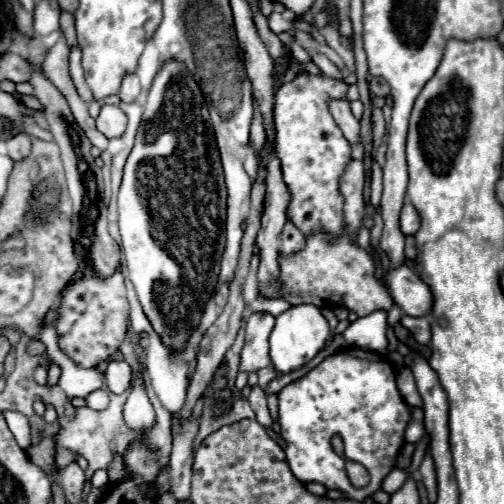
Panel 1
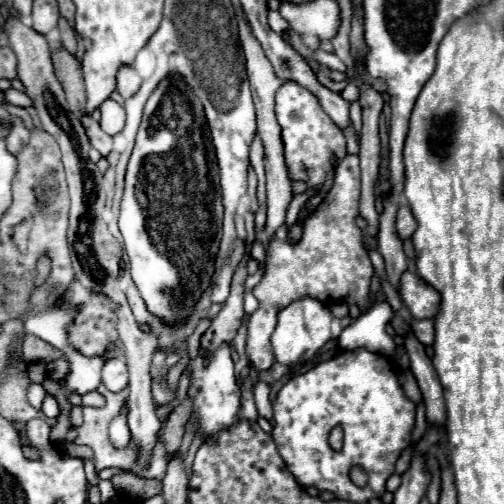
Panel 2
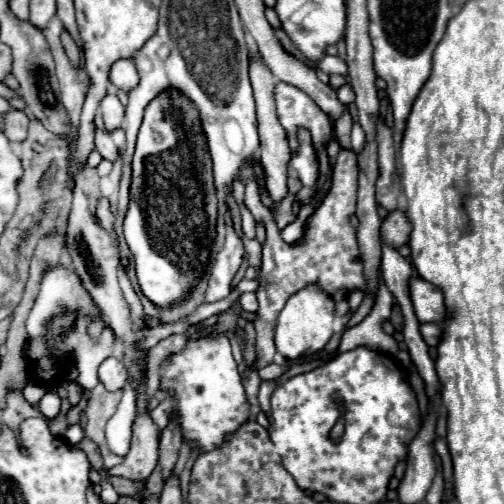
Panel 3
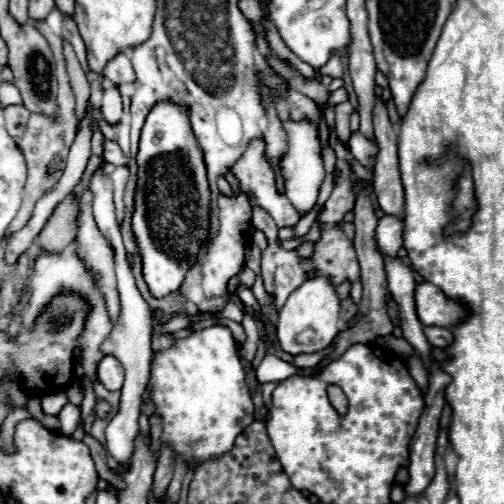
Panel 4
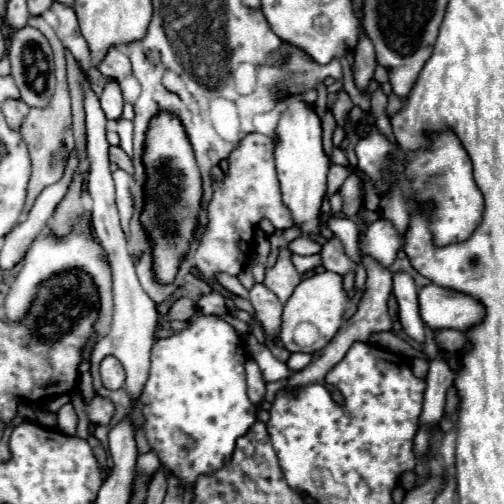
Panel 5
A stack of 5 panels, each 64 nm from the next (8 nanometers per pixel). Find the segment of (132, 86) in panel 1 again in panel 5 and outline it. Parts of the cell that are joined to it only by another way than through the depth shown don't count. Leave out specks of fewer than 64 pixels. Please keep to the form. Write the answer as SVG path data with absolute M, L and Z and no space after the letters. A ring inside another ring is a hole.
M112 46L104 60L98 64L98 70L106 76L106 78L112 78L112 80L122 80L126 74L130 74L132 66L130 66L130 60L128 60L128 54L118 48L118 46Z

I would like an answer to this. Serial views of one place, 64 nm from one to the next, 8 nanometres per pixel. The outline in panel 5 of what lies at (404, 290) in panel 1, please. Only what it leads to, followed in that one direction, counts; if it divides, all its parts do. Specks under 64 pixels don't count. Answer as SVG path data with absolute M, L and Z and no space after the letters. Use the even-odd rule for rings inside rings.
M428 284L420 290L418 294L420 298L420 316L422 320L432 328L432 330L444 330L444 328L452 328L452 330L460 330L466 332L470 328L474 328L476 324L480 324L484 320L484 304L464 292L456 292L444 286L436 286L436 284Z

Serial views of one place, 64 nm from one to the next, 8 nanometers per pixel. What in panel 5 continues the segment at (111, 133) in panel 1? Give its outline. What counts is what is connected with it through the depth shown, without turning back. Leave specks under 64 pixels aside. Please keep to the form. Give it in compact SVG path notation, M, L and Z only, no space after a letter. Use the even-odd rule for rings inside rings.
M108 80L106 86L104 86L104 92L100 96L100 104L102 104L102 110L106 114L108 120L118 120L122 116L122 92L120 92L120 86L116 80Z

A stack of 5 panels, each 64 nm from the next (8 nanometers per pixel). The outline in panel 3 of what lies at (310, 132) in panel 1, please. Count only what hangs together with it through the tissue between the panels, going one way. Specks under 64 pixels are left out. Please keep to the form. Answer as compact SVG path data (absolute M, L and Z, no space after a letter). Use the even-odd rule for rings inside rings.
M278 82L274 92L276 92L276 106L278 106L278 120L288 132L292 150L296 148L298 128L308 128L312 132L316 152L322 148L324 142L332 140L328 116L316 106L316 102L308 94L284 82Z

